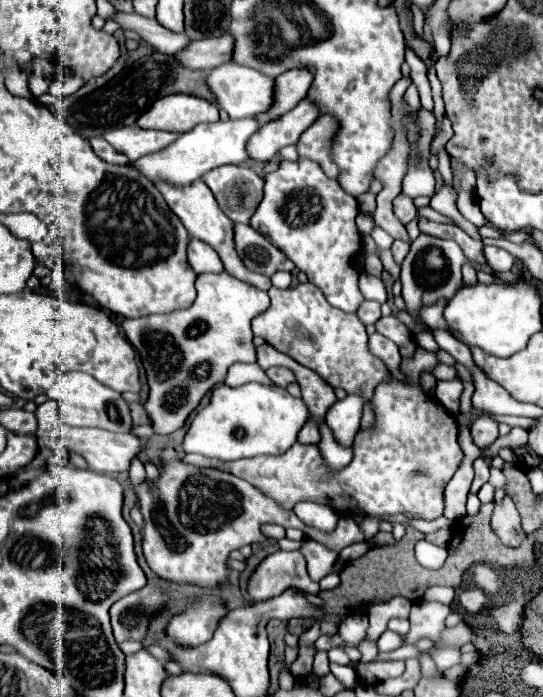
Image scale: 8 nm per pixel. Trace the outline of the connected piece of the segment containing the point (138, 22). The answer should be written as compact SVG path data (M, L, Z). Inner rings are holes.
M117 12L113 16L113 20L119 22L123 30L135 30L141 36L141 40L151 44L157 52L175 54L175 52L179 52L181 48L185 48L189 44L189 38L185 34L169 32L155 18L145 18L145 16L139 16L139 14Z

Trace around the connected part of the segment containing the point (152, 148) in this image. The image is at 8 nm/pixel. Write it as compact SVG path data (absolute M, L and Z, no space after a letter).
M129 126L129 128L117 128L113 132L105 134L105 140L117 150L123 152L131 162L151 154L159 152L165 146L173 144L179 134L175 132L161 132L161 130L143 130L139 126Z

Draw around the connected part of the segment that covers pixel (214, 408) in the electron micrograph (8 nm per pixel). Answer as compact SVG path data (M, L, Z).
M255 382L237 388L217 384L211 392L209 404L193 416L181 450L185 454L195 452L225 462L255 458L263 454L277 456L297 442L297 434L309 418L311 412L307 410L305 402L291 396L283 388L271 388Z

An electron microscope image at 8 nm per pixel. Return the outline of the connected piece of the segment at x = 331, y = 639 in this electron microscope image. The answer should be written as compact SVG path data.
M333 634L333 636L321 636L317 642L315 642L315 648L317 648L317 652L321 652L321 650L331 650L331 648L337 648L339 644L343 644L343 640L337 636L337 634Z

